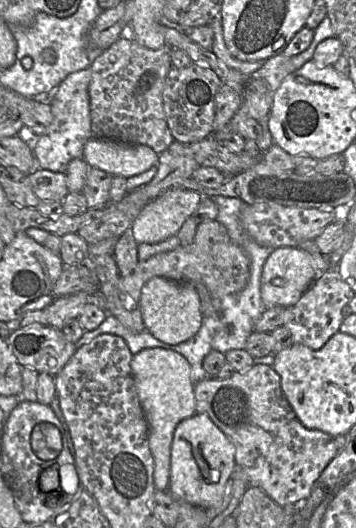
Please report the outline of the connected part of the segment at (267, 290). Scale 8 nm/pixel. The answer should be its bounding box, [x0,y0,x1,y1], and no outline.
[261,246,318,309]

